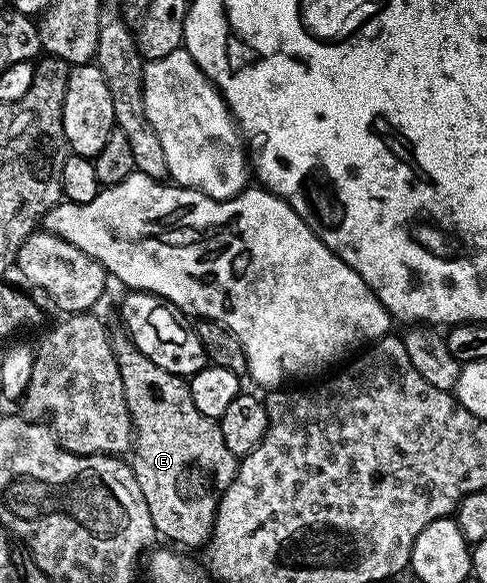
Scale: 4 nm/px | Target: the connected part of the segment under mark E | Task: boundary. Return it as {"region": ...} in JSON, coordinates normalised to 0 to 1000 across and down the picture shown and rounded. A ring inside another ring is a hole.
{"region":[[[234,563],[226,569],[226,585],[230,588],[230,605],[238,609],[238,623],[244,624],[246,643],[253,648],[253,664],[257,666],[257,676],[261,678],[261,698],[265,708],[273,715],[273,768],[269,772],[269,796],[273,801],[273,813],[277,815],[277,828],[285,828],[285,842],[294,842],[294,856],[302,856],[302,877],[310,877],[310,897],[318,897],[324,916],[333,923],[341,921],[341,930],[353,931],[363,938],[380,938],[372,935],[405,935],[405,938],[419,937],[427,928],[431,914],[437,911],[437,890],[446,883],[446,861],[444,851],[435,852],[429,844],[435,842],[437,832],[446,837],[446,842],[460,842],[460,839],[472,832],[478,825],[478,816],[487,811],[487,801],[491,796],[491,786],[485,784],[474,774],[466,774],[466,760],[458,760],[458,739],[452,727],[439,717],[417,712],[417,705],[409,705],[409,698],[400,698],[400,691],[392,691],[392,671],[388,669],[388,655],[378,647],[359,643],[351,636],[335,636],[335,630],[326,630],[326,623],[310,623],[310,616],[304,616],[281,595],[275,592],[275,585],[269,583],[263,571],[251,563]],[[388,804],[429,804],[431,818],[425,813],[413,811],[396,825],[396,840],[388,846]]]}

